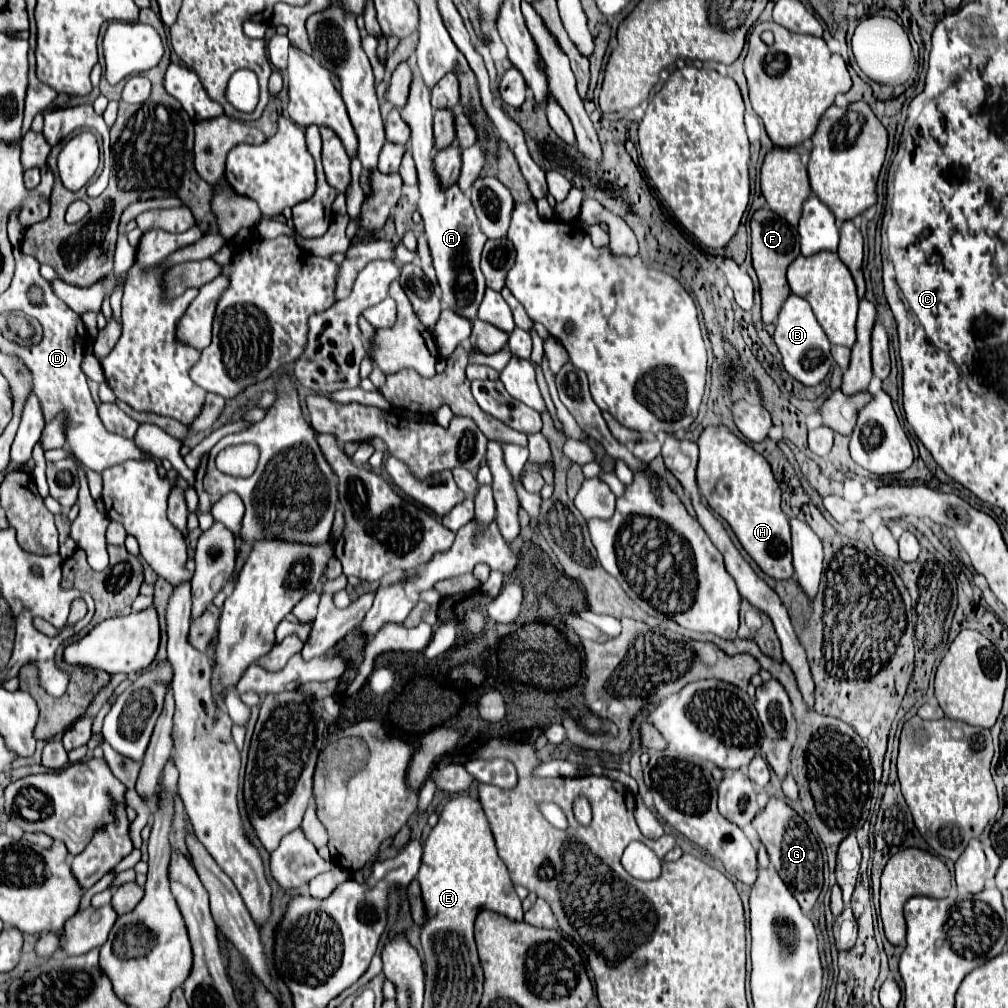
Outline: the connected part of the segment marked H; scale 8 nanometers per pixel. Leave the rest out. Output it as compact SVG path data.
M725 425L707 427L697 439L699 465L697 483L709 507L719 513L735 531L743 549L773 579L793 577L791 565L791 529L781 511L781 489L765 457L753 451Z

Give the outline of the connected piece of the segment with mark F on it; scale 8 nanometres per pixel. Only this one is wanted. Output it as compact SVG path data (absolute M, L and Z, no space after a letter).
M769 207L757 209L751 217L751 255L753 267L759 277L759 291L761 291L761 315L765 323L773 323L783 301L789 297L791 289L785 279L785 271L789 263L799 255L799 235L797 229L791 227L783 217L773 213Z

